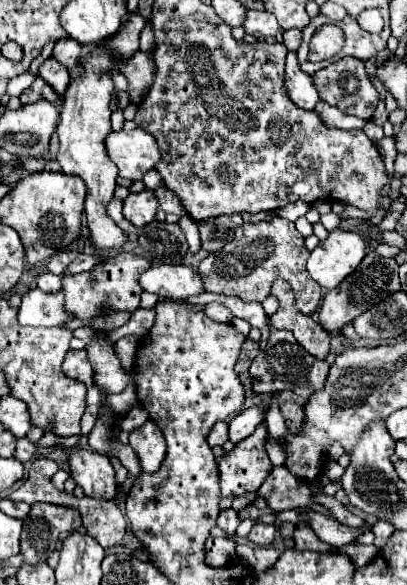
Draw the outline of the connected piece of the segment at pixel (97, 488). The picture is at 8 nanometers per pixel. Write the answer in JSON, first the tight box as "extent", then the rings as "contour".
{"extent":[67,449,119,499],"contour":[[[69,449],[67,463],[71,477],[85,489],[85,495],[99,499],[111,499],[117,495],[119,487],[115,483],[115,471],[107,455],[91,453],[87,449]]]}

